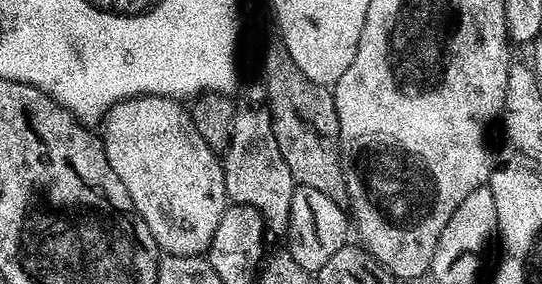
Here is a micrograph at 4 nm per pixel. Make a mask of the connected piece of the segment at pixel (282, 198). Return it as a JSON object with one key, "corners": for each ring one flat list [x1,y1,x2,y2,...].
{"corners":[[237,102,233,111,233,131,229,149,224,151,225,196,230,203,256,207,268,231,284,233,288,229,295,183,291,169,279,150,272,131,269,107,261,102]]}

